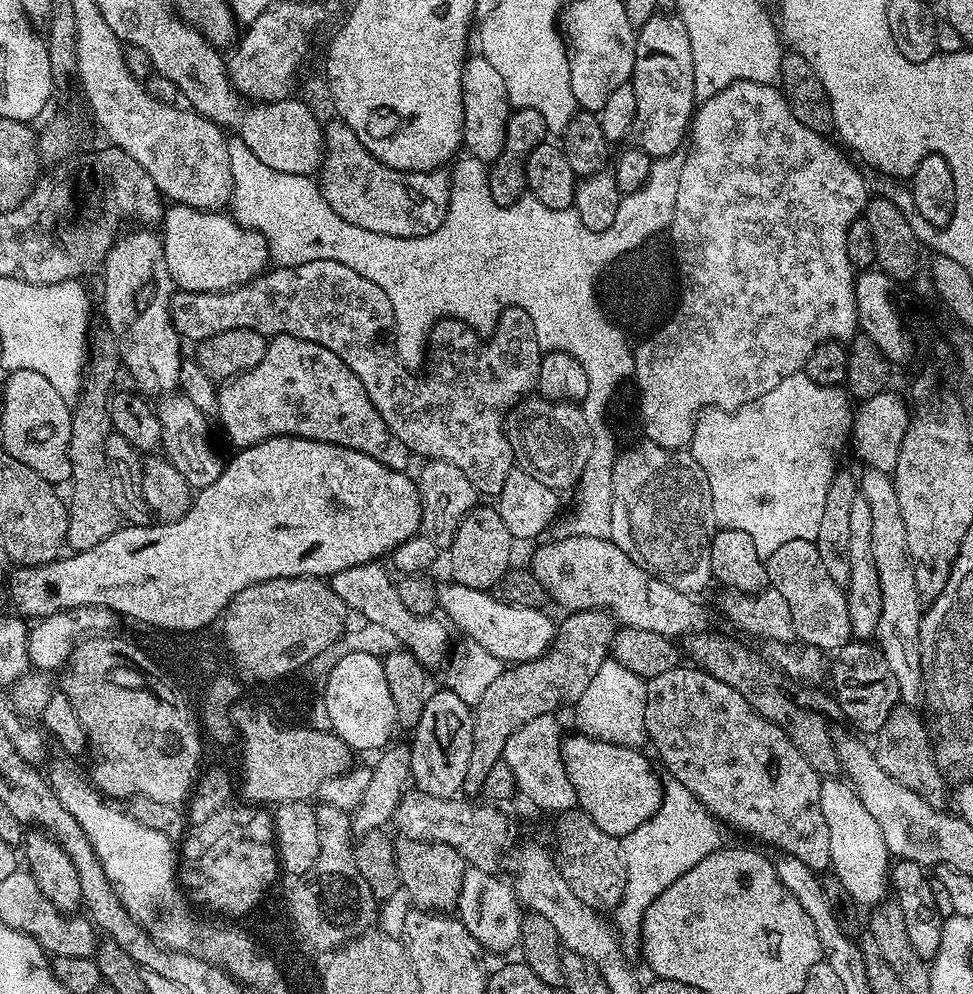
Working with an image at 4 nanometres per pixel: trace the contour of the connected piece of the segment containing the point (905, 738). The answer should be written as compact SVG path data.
M903 702L896 705L890 718L886 718L882 730L874 733L876 761L886 774L890 774L890 778L894 778L894 782L902 782L906 790L914 790L918 798L930 802L930 806L940 810L945 807L944 803L948 800L948 784L944 781L946 772L937 763L938 758L930 743L930 732L924 729L924 724L920 721L920 716L916 711L915 707Z

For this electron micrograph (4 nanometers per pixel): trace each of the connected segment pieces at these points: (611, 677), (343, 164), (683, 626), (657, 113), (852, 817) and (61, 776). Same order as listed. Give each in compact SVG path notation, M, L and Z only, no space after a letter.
M611 658L604 660L598 666L598 674L590 678L590 686L582 698L578 698L574 705L576 711L576 724L579 735L589 736L602 744L635 745L635 740L648 740L646 730L646 694L648 686L646 681L634 670L626 670L622 662Z
M339 118L324 124L324 162L318 183L320 195L326 198L334 214L362 230L398 238L418 238L438 230L448 213L452 193L447 171L403 172L387 168L358 142L358 134Z
M566 538L547 543L533 554L530 567L538 582L542 582L545 593L568 608L564 610L569 613L602 608L612 613L621 625L673 638L701 631L707 625L704 623L708 616L703 606L695 604L689 593L674 590L674 586L647 576L611 540Z
M657 14L646 22L646 26L638 29L636 34L636 53L634 54L634 70L630 81L634 90L634 98L638 98L638 114L634 114L632 127L638 146L647 156L659 158L674 156L681 151L680 143L685 143L690 132L690 125L694 109L698 104L698 97L694 90L694 58L690 50L690 34L682 22L679 14L664 17Z
M836 778L820 781L822 818L826 818L826 826L830 830L831 871L842 882L842 886L846 886L857 905L875 906L890 892L890 853L886 838L882 838L878 822L870 818L851 783L842 784L832 779Z
M64 768L53 770L52 776L50 775L50 783L58 802L62 802L62 806L66 806L66 810L70 810L70 814L86 834L94 854L100 859L100 865L114 890L116 899L120 901L125 912L128 913L128 917L135 920L157 944L165 949L191 949L191 944L194 944L194 936L192 940L191 930L184 925L184 911L190 908L190 904L178 879L178 856L175 851L172 853L173 841L167 840L163 834L157 834L155 830L149 830L146 826L138 826L138 822L134 822L134 818L128 815L127 811L120 809L119 812L118 809L111 808L111 806L116 806L108 803L95 787L89 786L86 780L85 782L79 780L74 773L67 772Z

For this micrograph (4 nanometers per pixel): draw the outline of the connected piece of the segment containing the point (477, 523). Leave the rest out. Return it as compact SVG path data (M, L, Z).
M477 506L462 518L458 530L454 534L452 547L447 549L446 556L452 563L451 579L462 586L495 589L498 581L513 567L512 547L514 541L510 530L506 530L506 522L502 522L500 513L495 507Z

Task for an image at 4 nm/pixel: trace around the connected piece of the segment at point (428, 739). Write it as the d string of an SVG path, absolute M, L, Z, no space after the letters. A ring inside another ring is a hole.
M436 690L429 696L422 710L422 718L418 718L416 727L411 729L410 747L412 749L411 783L419 791L430 794L434 798L456 798L461 795L466 779L466 766L470 766L470 750L474 738L474 712L469 704L449 690Z

